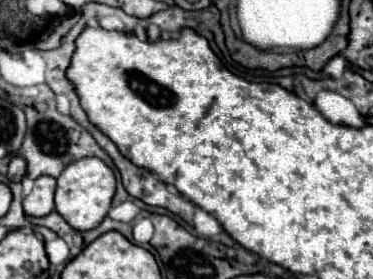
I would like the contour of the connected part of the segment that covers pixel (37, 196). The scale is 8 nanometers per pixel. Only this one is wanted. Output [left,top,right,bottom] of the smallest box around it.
[24,176,56,218]

